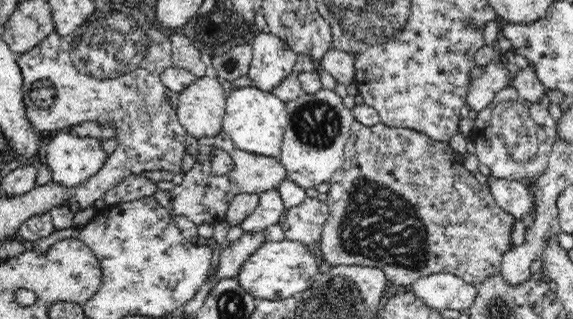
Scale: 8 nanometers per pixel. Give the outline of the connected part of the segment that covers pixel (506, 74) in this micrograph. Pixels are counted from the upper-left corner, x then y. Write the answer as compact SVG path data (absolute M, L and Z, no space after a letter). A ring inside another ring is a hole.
M498 58L483 71L480 78L471 81L467 95L467 104L477 113L490 106L501 91L514 87L515 78L503 59Z

